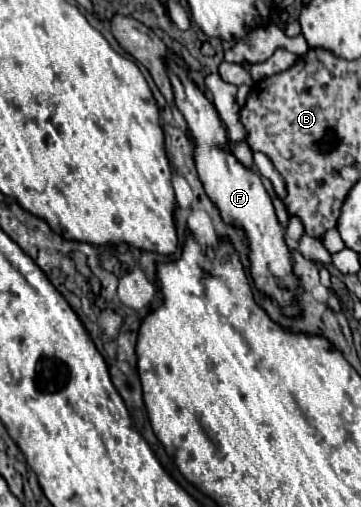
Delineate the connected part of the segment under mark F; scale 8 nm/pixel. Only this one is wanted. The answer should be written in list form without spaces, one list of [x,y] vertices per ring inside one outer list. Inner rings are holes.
[[[168,62],[168,76],[172,80],[176,106],[184,114],[184,118],[190,126],[190,136],[196,142],[194,160],[196,160],[198,176],[206,188],[206,194],[216,202],[216,206],[226,222],[238,224],[246,230],[248,240],[250,240],[250,262],[252,262],[252,276],[254,276],[256,286],[260,290],[272,294],[284,306],[286,314],[290,314],[290,316],[296,314],[296,306],[292,302],[292,292],[296,290],[298,282],[292,274],[292,260],[288,254],[288,246],[284,242],[282,226],[276,220],[274,206],[272,206],[268,192],[264,190],[256,172],[244,168],[234,158],[234,154],[224,152],[222,146],[226,142],[226,130],[222,128],[220,116],[218,116],[214,104],[186,76],[186,70],[182,70],[174,62]]]

